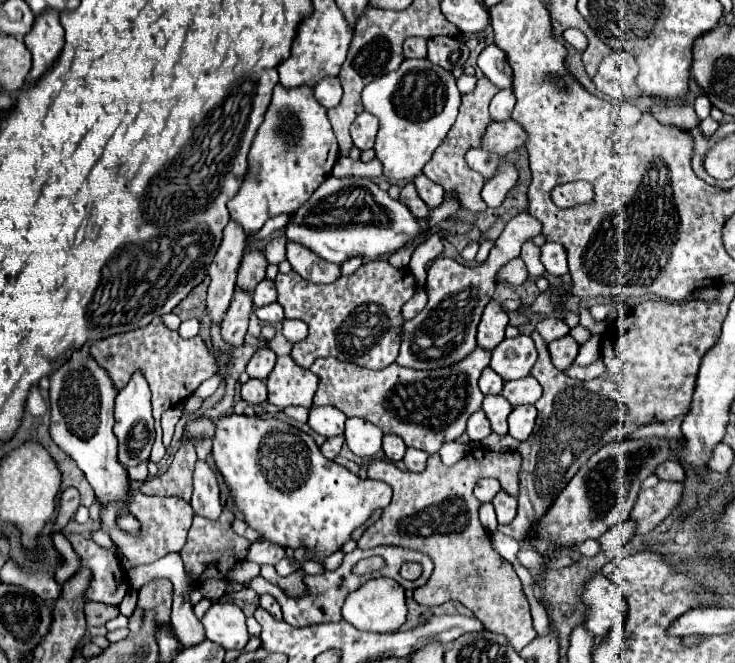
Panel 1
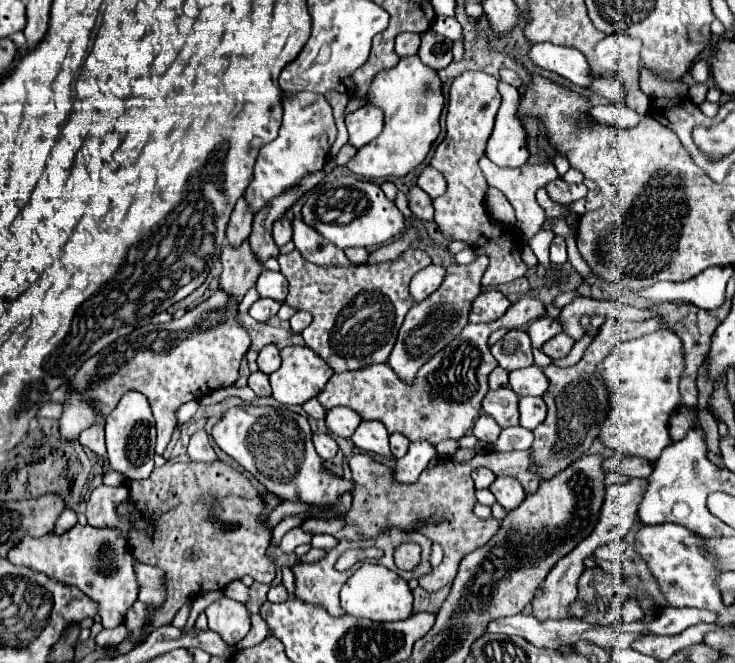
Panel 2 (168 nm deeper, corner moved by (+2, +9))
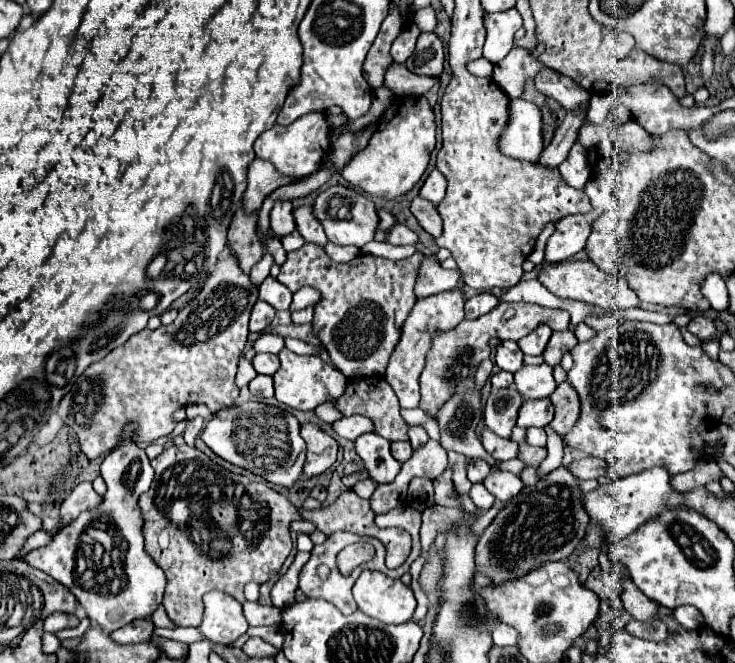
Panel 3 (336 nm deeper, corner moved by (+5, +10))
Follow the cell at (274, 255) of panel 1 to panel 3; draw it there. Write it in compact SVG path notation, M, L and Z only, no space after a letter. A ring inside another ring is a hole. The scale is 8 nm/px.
M276 202L276 206L270 212L270 226L276 236L286 236L294 232L296 224L292 218L292 204L290 202Z

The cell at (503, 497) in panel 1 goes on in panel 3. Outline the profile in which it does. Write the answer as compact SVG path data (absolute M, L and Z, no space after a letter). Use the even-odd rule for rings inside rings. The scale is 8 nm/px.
M490 472L484 482L486 490L496 498L496 500L502 500L502 502L508 502L510 498L514 498L520 490L522 490L522 480L512 474L512 472Z

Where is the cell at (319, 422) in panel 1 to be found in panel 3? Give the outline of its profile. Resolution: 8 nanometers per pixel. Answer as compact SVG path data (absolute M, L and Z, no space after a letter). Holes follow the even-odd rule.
M358 414L356 416L344 416L344 418L336 420L332 424L332 428L334 428L334 432L338 436L342 436L346 440L356 440L360 434L374 430L372 422L368 418L364 418L364 416L358 416Z

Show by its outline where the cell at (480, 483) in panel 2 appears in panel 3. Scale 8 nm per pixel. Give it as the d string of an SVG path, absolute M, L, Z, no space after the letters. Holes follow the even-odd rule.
M472 460L472 462L468 464L468 480L470 480L472 484L482 482L482 480L486 478L486 474L490 474L490 466L488 466L486 462L482 462L482 460Z

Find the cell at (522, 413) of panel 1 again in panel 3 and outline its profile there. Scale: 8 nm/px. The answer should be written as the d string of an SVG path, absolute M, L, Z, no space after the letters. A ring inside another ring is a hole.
M548 398L524 400L520 406L520 412L518 412L518 426L522 426L522 428L530 428L530 426L544 428L554 418L552 410L554 410L554 406Z

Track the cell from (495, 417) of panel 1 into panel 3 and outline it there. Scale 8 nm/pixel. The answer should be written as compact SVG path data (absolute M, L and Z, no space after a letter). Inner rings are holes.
M514 386L502 388L502 390L492 390L486 406L484 406L484 422L486 426L496 432L498 436L508 438L512 434L512 428L516 426L516 416L518 408L522 404L522 396Z

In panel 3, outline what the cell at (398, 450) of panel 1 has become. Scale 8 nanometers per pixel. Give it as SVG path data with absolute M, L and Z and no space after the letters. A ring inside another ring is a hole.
M392 442L392 456L398 462L406 462L412 456L412 448L410 442Z

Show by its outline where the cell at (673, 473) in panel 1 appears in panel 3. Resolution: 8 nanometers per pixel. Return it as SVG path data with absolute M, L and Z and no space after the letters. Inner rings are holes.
M588 456L588 458L584 458L584 460L576 460L576 462L568 464L568 468L570 468L570 472L576 474L580 480L600 478L600 476L606 476L606 472L608 472L606 460L594 458L594 456Z

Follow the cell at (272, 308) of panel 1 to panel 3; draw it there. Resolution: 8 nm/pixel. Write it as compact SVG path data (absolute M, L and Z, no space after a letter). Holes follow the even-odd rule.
M258 300L250 314L250 332L262 332L274 320L274 314L276 310L268 302Z

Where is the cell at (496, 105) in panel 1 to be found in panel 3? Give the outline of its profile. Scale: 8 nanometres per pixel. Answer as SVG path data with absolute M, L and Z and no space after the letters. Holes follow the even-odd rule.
M510 98L508 122L500 134L498 150L508 158L538 160L542 152L542 116L536 104L524 98Z

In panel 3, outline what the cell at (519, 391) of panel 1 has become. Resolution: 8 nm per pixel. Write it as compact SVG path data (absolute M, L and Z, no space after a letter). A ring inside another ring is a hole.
M548 364L522 366L514 374L514 386L524 398L548 398L556 388L556 380Z

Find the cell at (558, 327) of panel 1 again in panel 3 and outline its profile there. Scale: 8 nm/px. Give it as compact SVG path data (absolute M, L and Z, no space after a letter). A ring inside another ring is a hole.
M542 324L542 326L538 326L532 334L528 334L526 338L522 338L522 340L518 342L518 346L524 350L524 354L538 356L538 354L544 352L550 336L552 336L552 328L546 326L546 324Z

